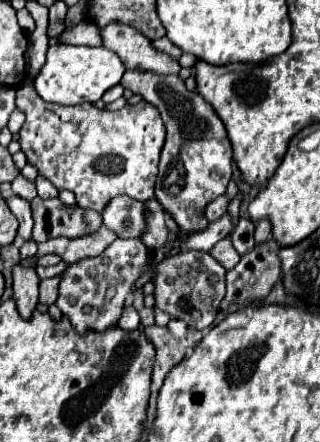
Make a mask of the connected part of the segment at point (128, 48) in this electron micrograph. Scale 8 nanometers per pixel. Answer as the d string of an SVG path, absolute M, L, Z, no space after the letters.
M111 22L109 26L101 28L101 36L103 46L113 50L125 68L141 68L157 74L177 74L181 70L179 60L155 50L151 40L127 24Z

